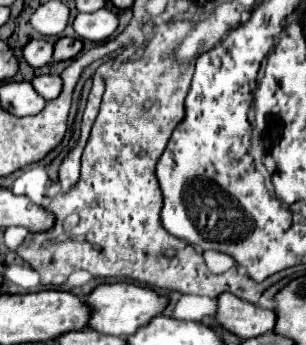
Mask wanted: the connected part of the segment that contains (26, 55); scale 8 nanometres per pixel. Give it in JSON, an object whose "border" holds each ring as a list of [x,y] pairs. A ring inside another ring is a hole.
{"border":[[[30,40],[22,48],[22,58],[34,68],[40,68],[40,66],[48,64],[52,60],[52,42],[48,42],[48,40]]]}

